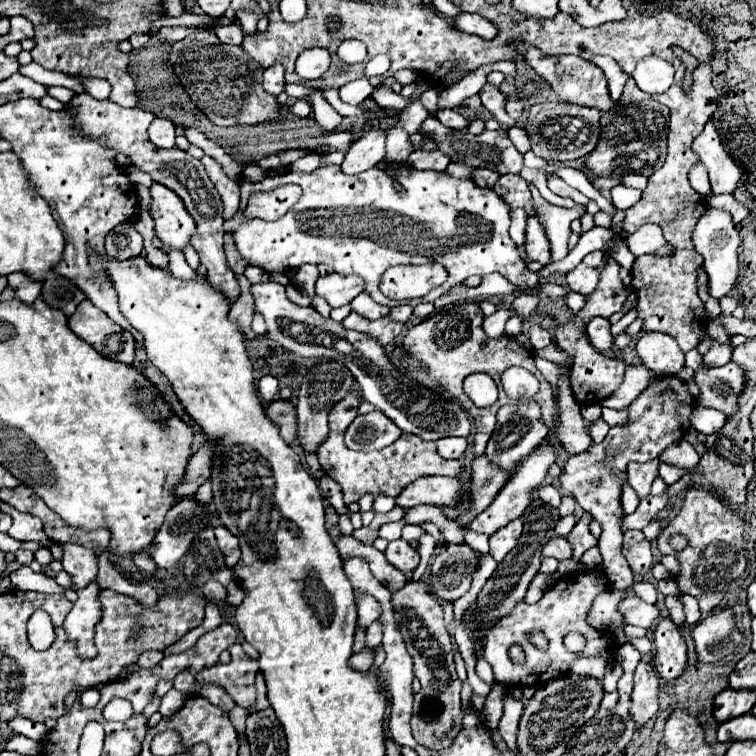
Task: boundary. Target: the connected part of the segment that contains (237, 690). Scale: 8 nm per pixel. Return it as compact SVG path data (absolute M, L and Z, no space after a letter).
M233 644L229 648L231 662L229 664L215 664L195 676L195 686L191 696L197 696L205 684L221 686L241 708L251 708L255 704L255 676L259 672L257 660L251 660L241 644Z

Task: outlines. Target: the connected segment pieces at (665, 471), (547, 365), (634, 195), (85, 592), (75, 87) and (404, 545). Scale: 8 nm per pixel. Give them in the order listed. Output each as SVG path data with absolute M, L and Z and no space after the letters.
M661 462L661 466L659 466L659 476L661 476L667 484L675 484L675 482L681 480L685 474L689 474L689 470L685 470L685 468L669 466L669 464L665 464L665 462Z
M535 358L535 366L545 376L545 380L555 388L559 382L559 366L549 360L543 360L543 358Z
M615 186L611 190L611 198L613 198L613 204L617 210L627 210L631 204L641 200L641 192L627 188L627 186Z
M89 584L87 588L79 590L79 600L73 604L73 610L65 618L65 632L69 640L77 643L77 652L83 659L93 659L97 656L93 636L95 626L103 614L99 592L101 590L97 584Z
M34 61L27 65L21 65L20 73L45 86L65 86L65 88L73 90L75 94L83 94L85 92L85 86L77 78L67 76L62 72L44 69Z
M395 540L389 542L387 550L385 550L385 558L401 572L413 572L419 566L419 554L415 548L411 548L409 542L405 540Z

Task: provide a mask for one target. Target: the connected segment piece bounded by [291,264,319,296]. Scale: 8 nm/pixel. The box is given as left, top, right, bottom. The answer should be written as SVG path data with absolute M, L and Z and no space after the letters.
M303 264L303 266L299 266L299 268L293 272L293 276L291 276L291 280L299 280L299 282L303 284L303 288L307 290L309 296L315 294L315 282L317 282L317 278L319 278L319 270L317 270L317 266L313 266L313 264Z

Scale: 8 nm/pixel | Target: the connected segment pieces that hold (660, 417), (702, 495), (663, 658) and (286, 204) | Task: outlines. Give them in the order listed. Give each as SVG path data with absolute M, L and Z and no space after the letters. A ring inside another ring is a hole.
M661 376L657 378L639 398L635 398L629 406L629 424L613 426L603 444L593 444L591 452L569 456L561 476L557 478L563 494L573 496L579 506L589 512L601 526L603 532L599 536L599 550L603 556L603 572L613 588L625 590L633 584L633 572L621 554L623 532L621 518L625 516L621 506L621 486L627 482L627 464L629 462L647 462L657 458L667 446L679 442L689 426L689 416L695 406L693 396L687 390L687 384L677 376Z
M691 488L685 494L679 514L657 536L657 548L661 554L675 554L681 568L673 580L677 582L681 594L691 594L699 600L701 612L711 612L717 608L729 584L737 580L747 568L741 516L727 508L713 492L703 488ZM673 532L681 532L689 538L689 548L679 554L675 554L669 546L669 536Z
M663 618L655 626L653 666L663 680L679 678L687 666L687 644L671 618Z
M293 184L280 186L271 192L255 192L249 198L247 208L243 212L247 218L261 216L265 221L275 221L296 204L299 196L301 196L301 188Z

